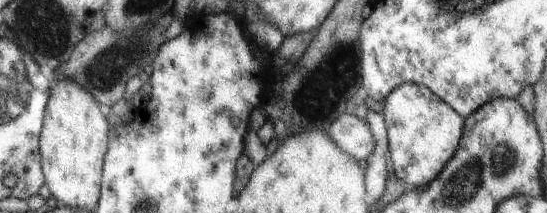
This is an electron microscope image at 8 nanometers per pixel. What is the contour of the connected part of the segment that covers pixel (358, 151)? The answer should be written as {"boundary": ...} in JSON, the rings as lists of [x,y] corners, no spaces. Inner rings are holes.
{"boundary":[[[344,113],[330,125],[326,135],[356,161],[366,160],[373,153],[373,136],[365,123],[354,115]]]}

